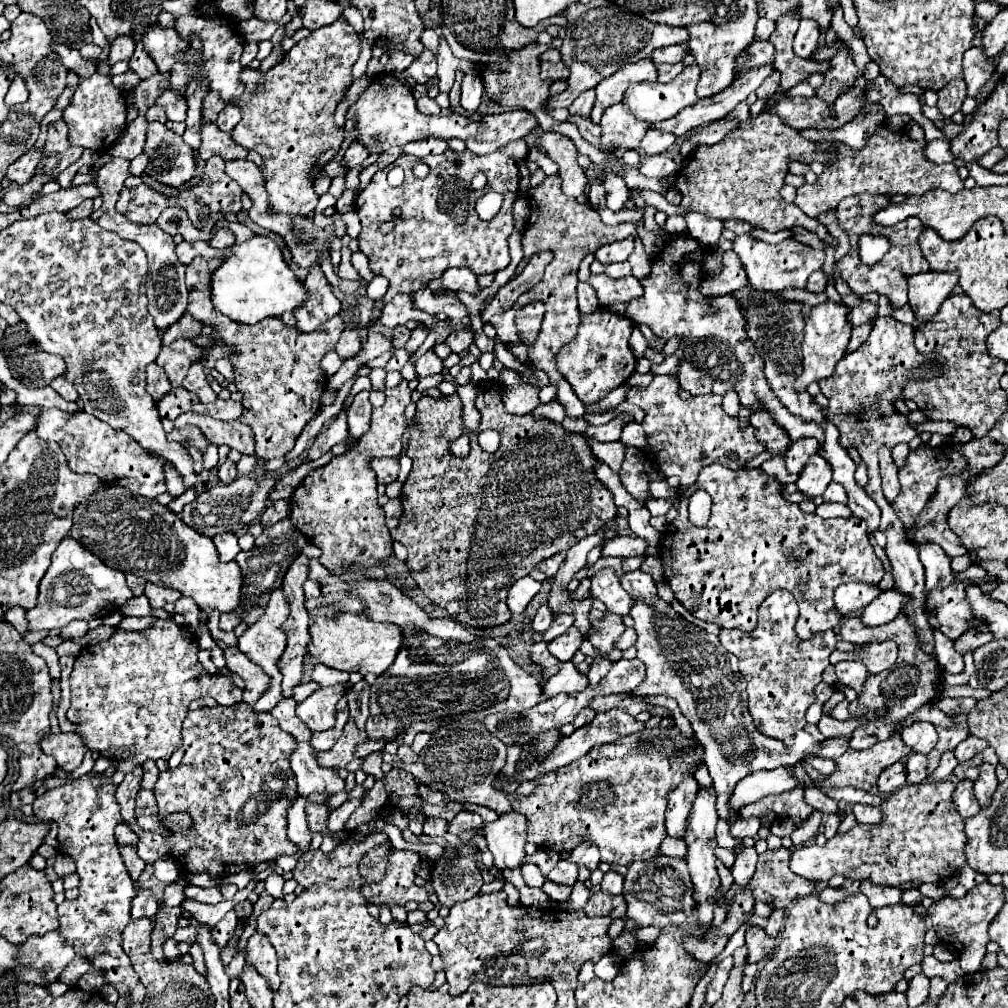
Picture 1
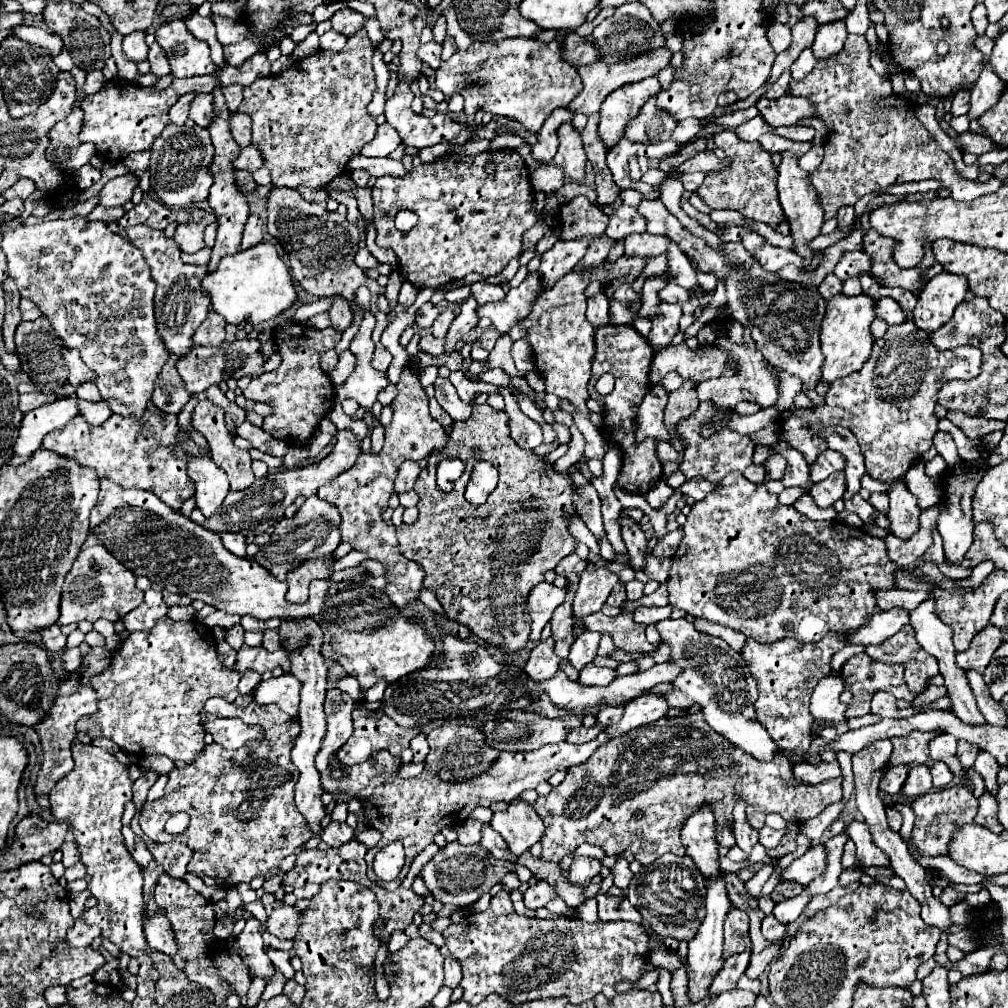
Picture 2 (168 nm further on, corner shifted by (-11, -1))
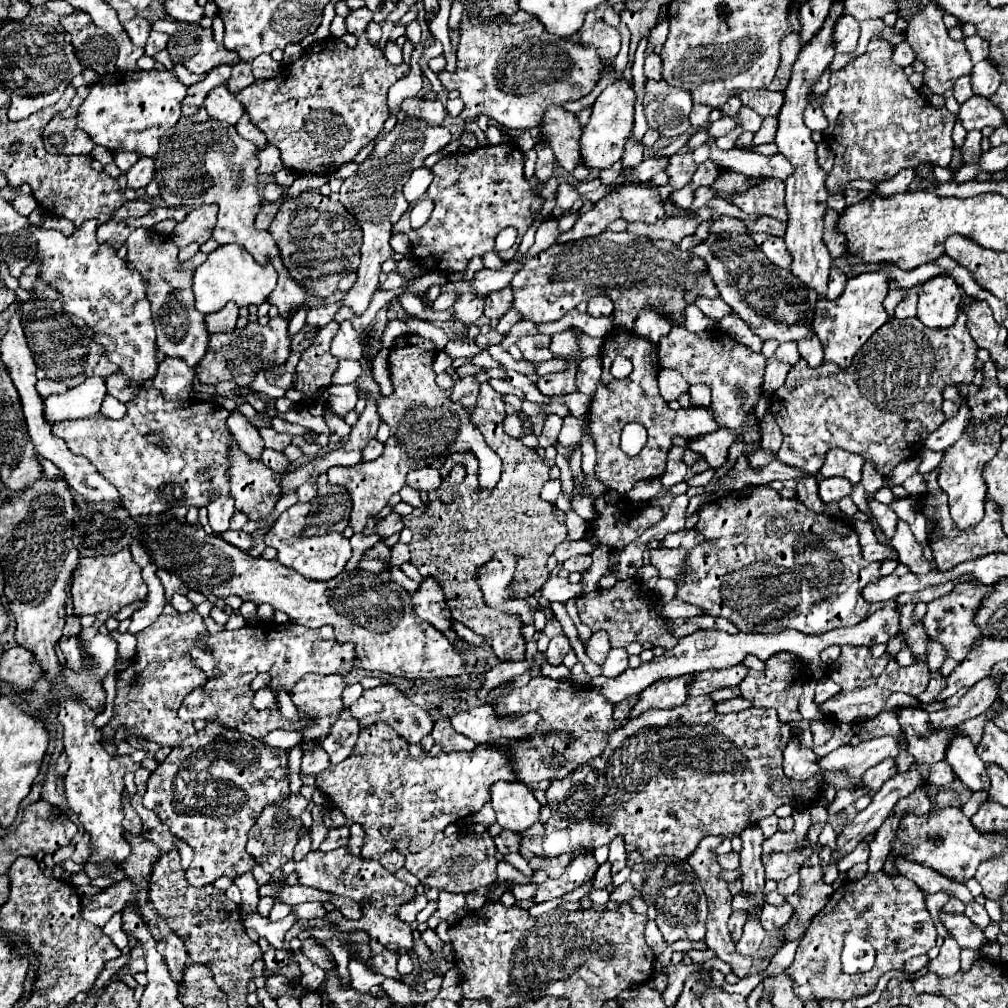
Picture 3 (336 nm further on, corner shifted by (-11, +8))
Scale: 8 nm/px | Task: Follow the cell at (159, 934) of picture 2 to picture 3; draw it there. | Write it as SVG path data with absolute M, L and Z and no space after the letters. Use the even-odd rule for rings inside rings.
M173 931L167 933L167 937L163 939L163 959L169 967L171 979L175 979L177 983L181 983L183 977L183 969L185 969L185 961L187 961L187 951L183 947L183 941L179 935L175 935Z

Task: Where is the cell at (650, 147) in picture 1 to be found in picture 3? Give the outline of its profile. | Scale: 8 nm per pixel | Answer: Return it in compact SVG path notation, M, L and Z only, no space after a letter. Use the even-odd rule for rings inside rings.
M693 105L691 113L689 113L689 123L693 129L705 129L707 127L707 121L709 121L709 113L711 113L711 107L707 105Z

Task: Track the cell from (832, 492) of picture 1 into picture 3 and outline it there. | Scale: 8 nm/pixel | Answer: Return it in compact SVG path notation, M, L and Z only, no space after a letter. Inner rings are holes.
M867 499L867 505L871 509L871 515L875 517L879 527L887 535L887 539L891 539L891 533L895 531L895 519L897 519L897 515L887 505L883 505L883 503L875 501L875 499Z

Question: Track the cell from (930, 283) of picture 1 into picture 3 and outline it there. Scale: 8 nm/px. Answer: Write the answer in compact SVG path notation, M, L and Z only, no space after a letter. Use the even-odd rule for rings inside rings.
M937 275L919 289L917 317L927 327L951 327L961 305L961 289L951 275Z

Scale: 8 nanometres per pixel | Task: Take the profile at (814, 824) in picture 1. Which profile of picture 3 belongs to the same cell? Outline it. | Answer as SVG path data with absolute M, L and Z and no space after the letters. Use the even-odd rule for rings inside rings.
M733 911L733 913L731 913L731 917L729 917L729 931L731 931L733 941L739 941L741 929L743 929L745 921L747 921L747 915L743 915L741 911Z

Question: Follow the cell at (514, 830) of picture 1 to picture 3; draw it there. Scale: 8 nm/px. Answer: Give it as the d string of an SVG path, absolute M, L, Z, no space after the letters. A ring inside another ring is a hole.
M497 781L491 787L491 803L497 813L497 823L505 831L523 833L539 823L539 801L525 783Z

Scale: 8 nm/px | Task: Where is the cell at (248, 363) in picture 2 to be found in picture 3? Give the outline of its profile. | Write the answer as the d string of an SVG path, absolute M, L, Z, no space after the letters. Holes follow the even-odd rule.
M277 317L277 319L269 319L269 323L263 327L259 323L253 323L253 329L235 329L225 335L221 333L211 335L209 347L195 369L199 383L215 385L219 381L231 381L241 373L251 373L251 371L283 365L291 353L287 325L289 325L287 319Z

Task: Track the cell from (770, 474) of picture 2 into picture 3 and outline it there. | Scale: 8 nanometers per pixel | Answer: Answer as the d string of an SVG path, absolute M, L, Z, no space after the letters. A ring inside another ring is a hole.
M765 413L765 417L759 421L759 429L761 429L761 445L765 451L769 453L777 453L783 441L783 435L779 431L779 425L775 423L771 413Z

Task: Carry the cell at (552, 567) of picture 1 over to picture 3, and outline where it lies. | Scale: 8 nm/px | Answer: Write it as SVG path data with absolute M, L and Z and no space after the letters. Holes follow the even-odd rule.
M575 555L575 557L569 557L569 559L563 563L563 567L565 567L567 571L577 571L577 573L587 571L589 565L591 565L591 555Z

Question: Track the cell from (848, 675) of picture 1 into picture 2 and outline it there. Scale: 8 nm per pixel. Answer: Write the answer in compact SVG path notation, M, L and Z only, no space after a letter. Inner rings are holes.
M877 692L871 700L871 712L879 714L883 718L895 718L899 720L899 712L897 712L897 700L893 694L889 692Z

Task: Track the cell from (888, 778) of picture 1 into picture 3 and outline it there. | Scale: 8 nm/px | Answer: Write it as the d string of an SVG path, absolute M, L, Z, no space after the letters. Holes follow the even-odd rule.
M883 759L879 765L871 767L865 775L863 775L863 783L865 787L869 787L871 791L879 791L891 777L895 777L897 767L895 767L895 759Z

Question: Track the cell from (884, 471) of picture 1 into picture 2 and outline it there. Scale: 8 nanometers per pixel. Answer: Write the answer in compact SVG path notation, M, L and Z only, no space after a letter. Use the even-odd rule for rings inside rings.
M897 482L891 492L891 508L887 512L887 518L891 522L889 532L897 538L911 538L915 530L919 528L919 514L921 510L917 508L917 498L905 488L903 482Z

